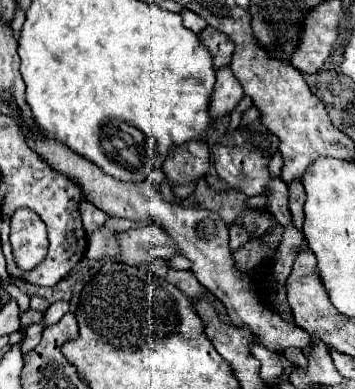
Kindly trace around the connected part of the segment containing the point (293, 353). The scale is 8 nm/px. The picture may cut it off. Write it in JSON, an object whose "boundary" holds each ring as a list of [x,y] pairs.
{"boundary":[[[289,348],[283,354],[285,354],[285,358],[289,362],[293,362],[293,366],[299,366],[299,368],[305,368],[307,366],[307,358],[303,356],[303,352],[299,348]]]}

